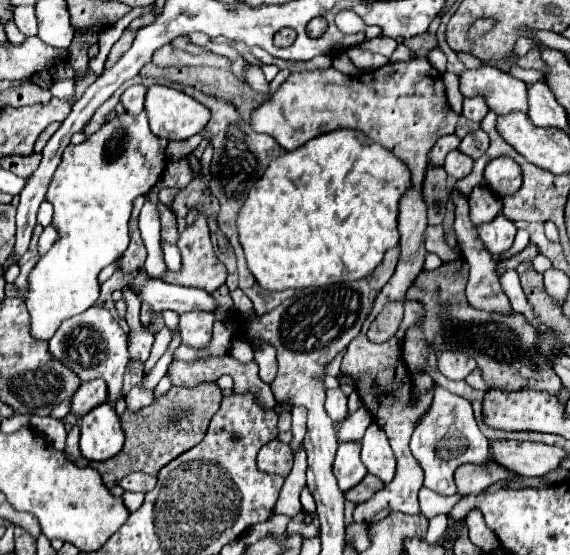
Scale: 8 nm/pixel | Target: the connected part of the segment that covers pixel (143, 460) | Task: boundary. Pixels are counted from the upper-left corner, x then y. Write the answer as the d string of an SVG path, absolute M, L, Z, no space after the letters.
M199 384L193 388L181 388L171 386L171 390L159 398L153 400L153 404L131 412L129 408L121 414L121 422L125 428L125 446L123 450L109 458L107 462L89 462L91 468L95 468L103 484L112 488L121 480L121 476L129 472L141 471L145 474L157 474L165 464L169 464L173 458L183 454L185 450L197 446L209 426L209 420L213 412L217 410L217 404L221 404L221 388L217 384Z

